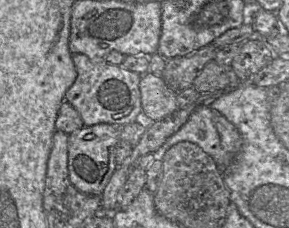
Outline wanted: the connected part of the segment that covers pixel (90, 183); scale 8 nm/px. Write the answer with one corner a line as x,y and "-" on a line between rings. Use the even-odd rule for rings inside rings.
138,122
128,124
100,123
83,126
68,136
68,172
71,184
80,192
101,196
110,178
116,170
115,149
119,141
124,140
133,147
138,144
145,132

